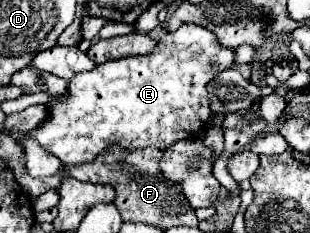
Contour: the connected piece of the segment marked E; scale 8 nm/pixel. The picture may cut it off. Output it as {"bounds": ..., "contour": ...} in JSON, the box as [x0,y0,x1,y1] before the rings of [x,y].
{"bounds":[29,23,235,165],"contour":[[[185,23],[177,31],[165,33],[149,55],[107,61],[103,65],[97,65],[93,71],[75,75],[67,87],[69,95],[63,101],[49,105],[51,119],[43,123],[39,129],[31,131],[29,135],[35,137],[41,147],[45,147],[49,153],[59,157],[65,165],[79,165],[85,161],[93,161],[103,149],[111,145],[119,145],[121,149],[127,151],[139,147],[167,149],[173,145],[173,141],[191,139],[195,137],[197,131],[207,127],[211,119],[207,83],[217,73],[233,65],[235,65],[235,51],[223,49],[215,33],[203,29],[201,25]]]}

